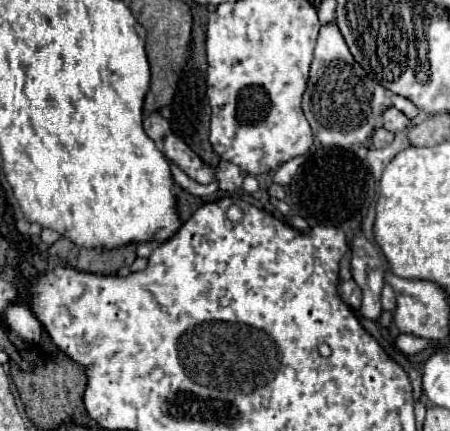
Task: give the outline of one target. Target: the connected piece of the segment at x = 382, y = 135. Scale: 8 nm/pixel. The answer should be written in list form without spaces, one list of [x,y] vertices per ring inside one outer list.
[[[378,128],[378,130],[374,132],[374,136],[372,136],[374,148],[386,148],[392,140],[394,140],[394,134],[388,132],[388,130],[384,130],[384,128]]]

